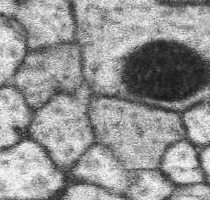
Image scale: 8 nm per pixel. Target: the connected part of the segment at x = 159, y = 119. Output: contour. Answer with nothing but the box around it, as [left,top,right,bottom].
[89,94,187,175]

